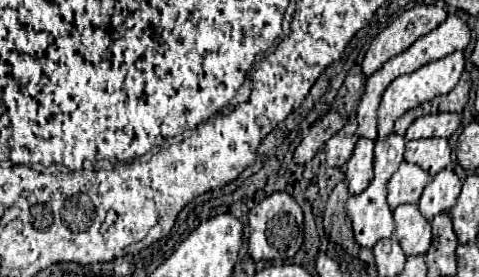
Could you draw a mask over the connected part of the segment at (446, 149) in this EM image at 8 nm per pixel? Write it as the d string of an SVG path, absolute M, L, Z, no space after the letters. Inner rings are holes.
M447 139L407 141L405 161L419 165L429 175L435 175L451 163L451 147Z

